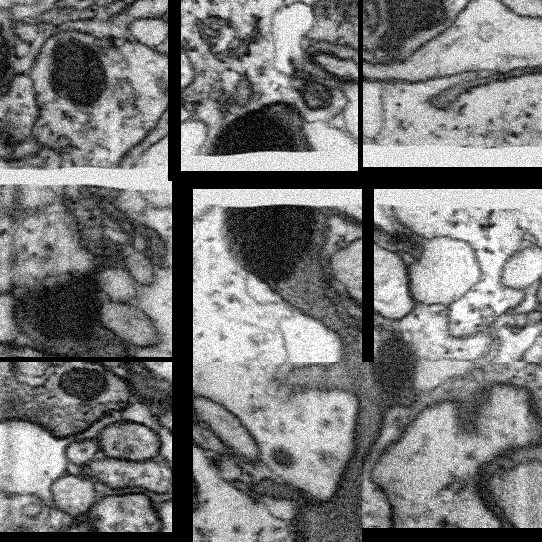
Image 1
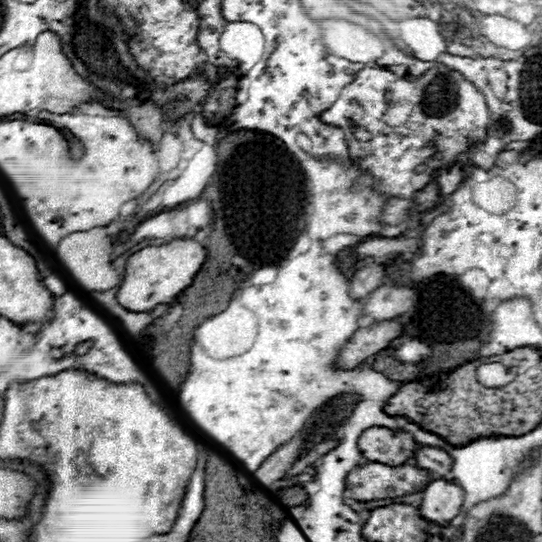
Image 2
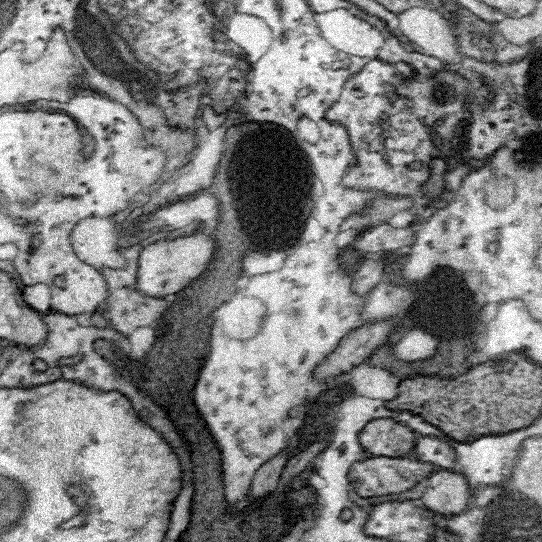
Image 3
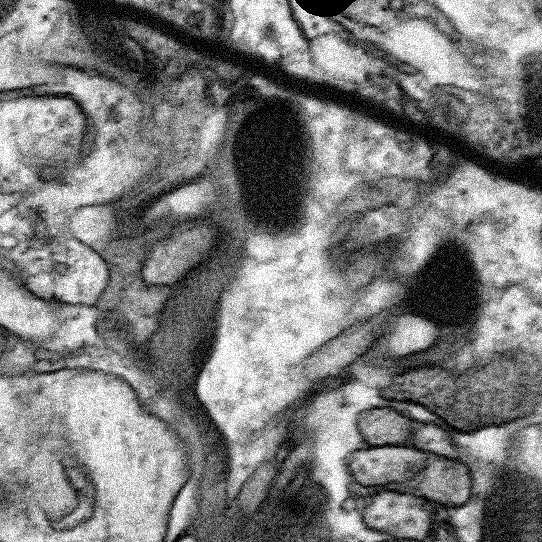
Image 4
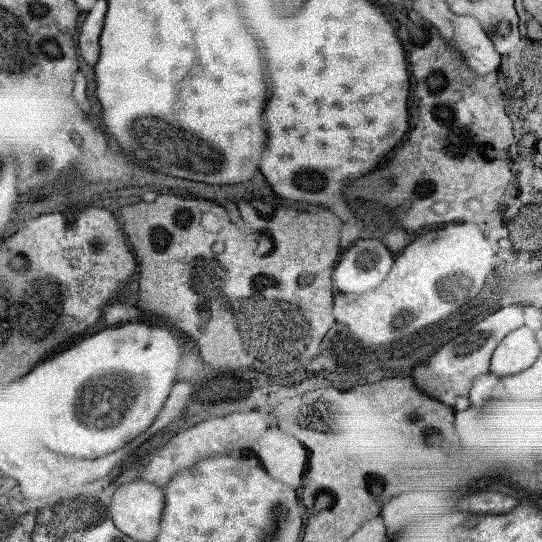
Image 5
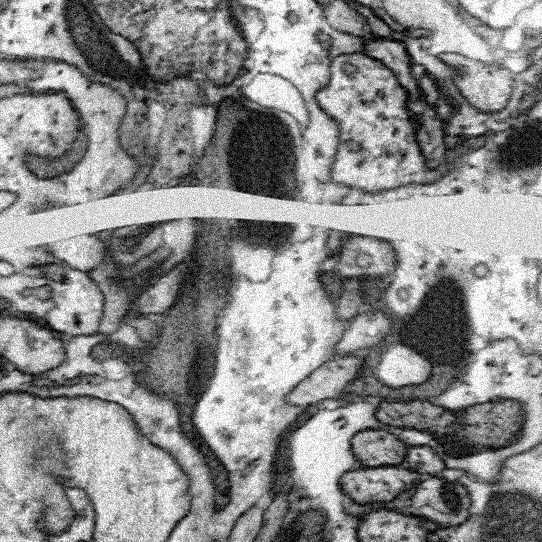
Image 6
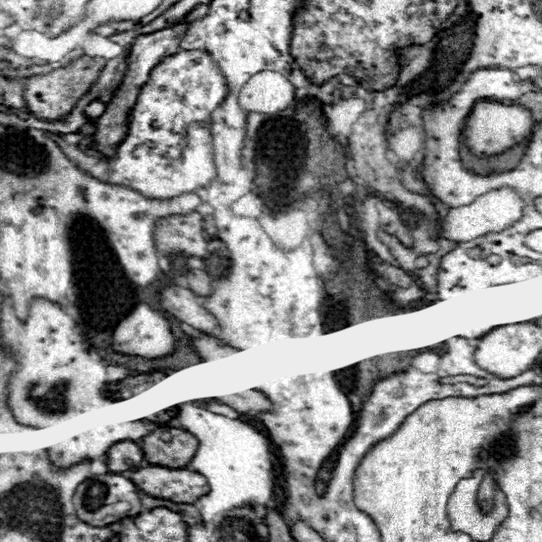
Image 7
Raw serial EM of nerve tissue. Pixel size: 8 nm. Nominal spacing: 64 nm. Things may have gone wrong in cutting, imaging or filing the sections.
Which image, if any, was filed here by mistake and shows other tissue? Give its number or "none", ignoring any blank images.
5

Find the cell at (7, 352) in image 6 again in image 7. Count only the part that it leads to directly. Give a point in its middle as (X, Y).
(505, 353)

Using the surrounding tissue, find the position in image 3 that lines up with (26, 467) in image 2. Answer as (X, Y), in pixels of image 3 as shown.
(17, 475)

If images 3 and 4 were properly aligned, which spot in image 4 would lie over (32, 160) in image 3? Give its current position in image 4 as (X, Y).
(36, 146)

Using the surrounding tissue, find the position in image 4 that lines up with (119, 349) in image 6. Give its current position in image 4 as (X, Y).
(123, 321)

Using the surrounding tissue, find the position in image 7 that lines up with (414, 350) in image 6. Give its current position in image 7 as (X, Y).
(125, 315)

